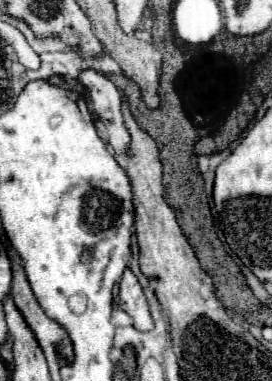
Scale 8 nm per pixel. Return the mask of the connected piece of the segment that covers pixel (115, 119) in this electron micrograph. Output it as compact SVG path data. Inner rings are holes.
M98 69L80 71L78 81L88 89L94 111L108 129L108 139L110 139L112 149L118 155L124 155L128 151L130 135L124 127L124 119L122 119L122 111L120 111L120 91Z

